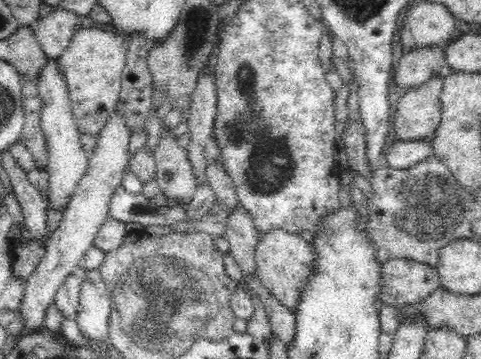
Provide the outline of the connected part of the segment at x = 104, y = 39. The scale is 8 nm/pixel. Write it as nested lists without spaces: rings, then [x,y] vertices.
[[[98,25],[80,28],[70,45],[58,56],[60,68],[66,76],[72,110],[74,110],[78,133],[96,135],[114,113],[122,89],[122,71],[126,65],[127,45],[122,33]]]

